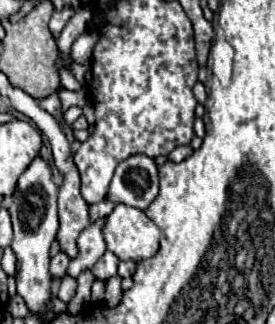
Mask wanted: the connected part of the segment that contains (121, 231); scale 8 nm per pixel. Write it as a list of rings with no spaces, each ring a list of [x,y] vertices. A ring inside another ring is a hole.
[[[117,204],[105,222],[107,250],[119,260],[145,260],[159,250],[159,228],[139,208]]]

